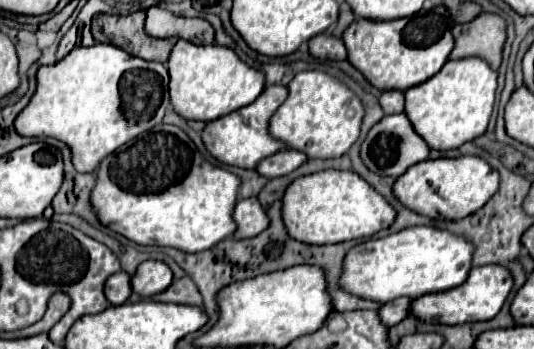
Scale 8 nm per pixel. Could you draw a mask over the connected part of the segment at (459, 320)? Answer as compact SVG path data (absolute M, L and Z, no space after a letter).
M477 266L471 270L465 284L459 288L451 288L447 292L437 292L431 296L421 296L411 304L411 314L423 322L433 324L465 324L465 322L481 322L491 320L503 308L505 300L513 290L513 276L505 266Z

